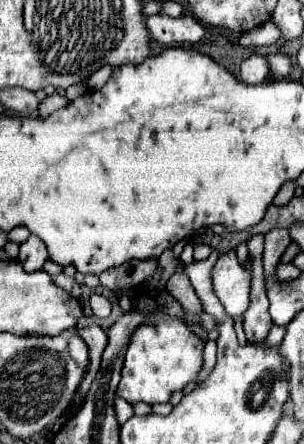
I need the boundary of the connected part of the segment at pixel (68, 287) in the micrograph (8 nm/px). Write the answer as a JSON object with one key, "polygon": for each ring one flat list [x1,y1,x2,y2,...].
{"polygon":[[57,275,57,277,53,277,53,281,55,281,55,285,59,285,61,289,65,289,65,291,69,291,71,295,75,295,75,297,81,297,79,293,79,285,75,283,75,279,73,277,67,277,67,275]]}

